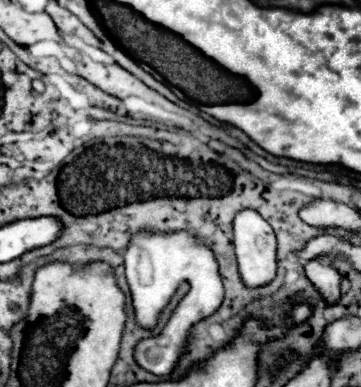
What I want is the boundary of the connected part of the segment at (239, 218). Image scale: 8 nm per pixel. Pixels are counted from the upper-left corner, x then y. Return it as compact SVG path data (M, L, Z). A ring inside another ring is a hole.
M242 210L234 218L234 246L238 258L238 272L248 288L266 286L276 276L276 236L272 226L254 210Z

